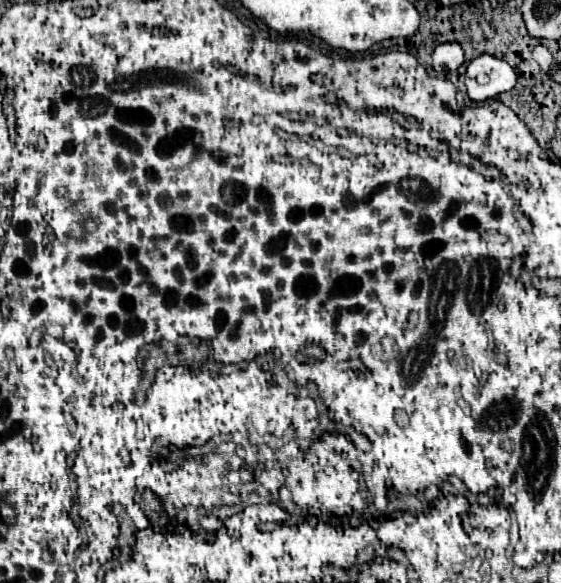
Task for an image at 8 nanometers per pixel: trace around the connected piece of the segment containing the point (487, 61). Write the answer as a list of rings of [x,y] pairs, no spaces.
[[[481,54],[467,66],[465,86],[467,86],[469,98],[475,102],[491,100],[501,92],[511,90],[515,82],[517,82],[517,76],[513,68],[491,54]]]

